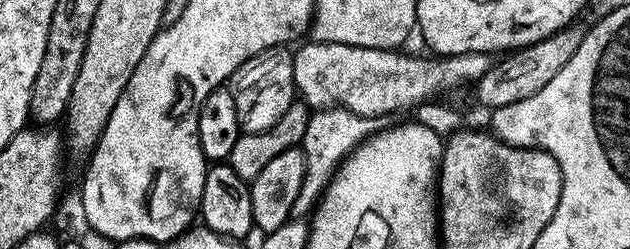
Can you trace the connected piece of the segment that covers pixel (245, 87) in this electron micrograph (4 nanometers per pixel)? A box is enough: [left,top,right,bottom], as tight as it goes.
[229,47,297,133]

